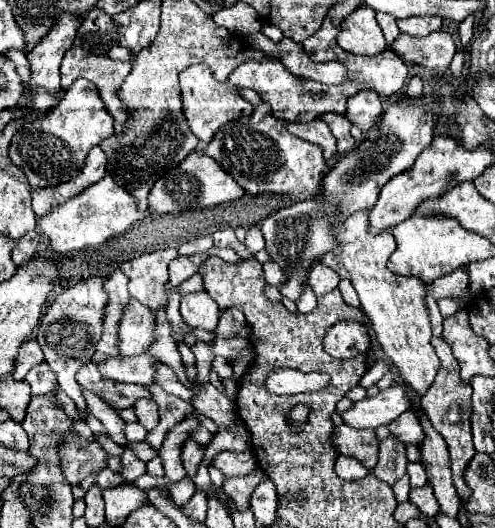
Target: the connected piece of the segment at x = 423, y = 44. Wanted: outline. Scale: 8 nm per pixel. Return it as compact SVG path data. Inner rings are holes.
M435 31L427 37L407 37L405 33L401 33L391 49L399 53L405 61L433 69L439 75L447 73L455 55L453 37L445 31Z

